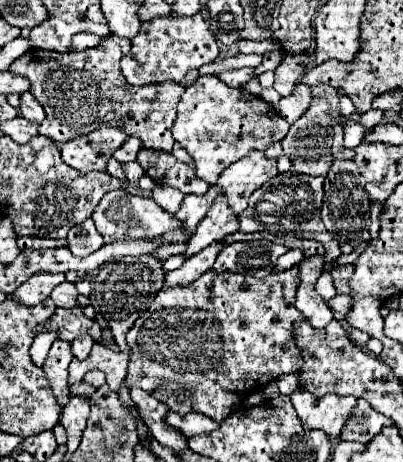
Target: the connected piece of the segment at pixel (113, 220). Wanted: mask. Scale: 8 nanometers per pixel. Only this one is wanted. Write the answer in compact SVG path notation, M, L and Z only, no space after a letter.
M115 190L103 196L103 200L97 204L95 212L93 212L93 222L99 230L99 234L103 236L105 244L113 244L117 240L155 240L167 232L179 230L181 228L181 220L175 218L173 214L165 212L159 204L155 204L151 198L139 198L129 194L127 190Z

